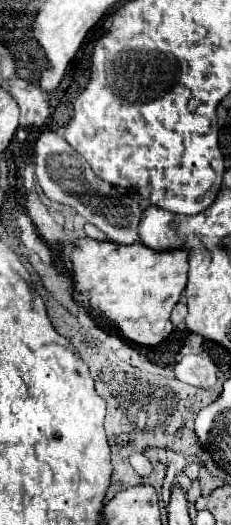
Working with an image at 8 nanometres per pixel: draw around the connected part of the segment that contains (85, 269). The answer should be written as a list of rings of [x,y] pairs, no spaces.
[[[88,236],[76,238],[72,248],[72,266],[74,266],[74,300],[78,306],[86,308],[88,312],[98,312],[110,322],[114,322],[120,334],[136,344],[142,346],[156,346],[172,332],[170,312],[174,304],[180,300],[180,294],[186,286],[186,272],[188,272],[188,254],[184,250],[150,250],[144,244],[118,244],[112,240],[94,240]]]

